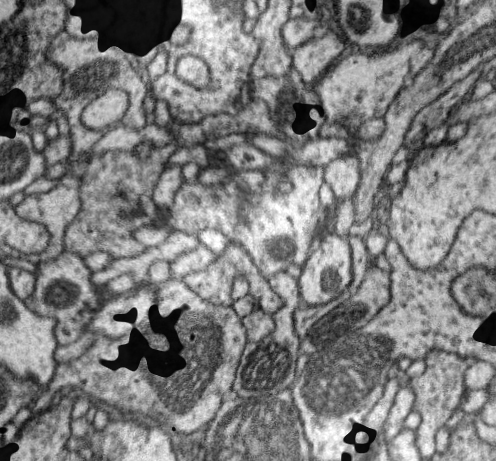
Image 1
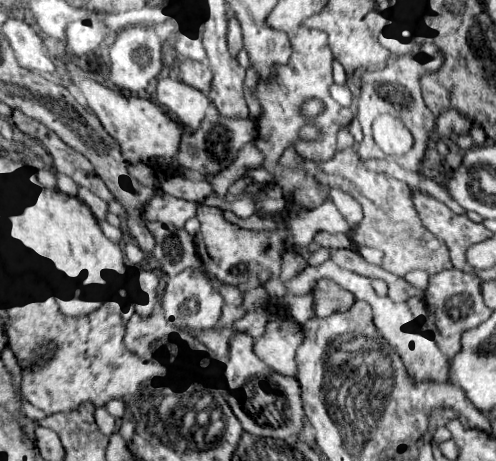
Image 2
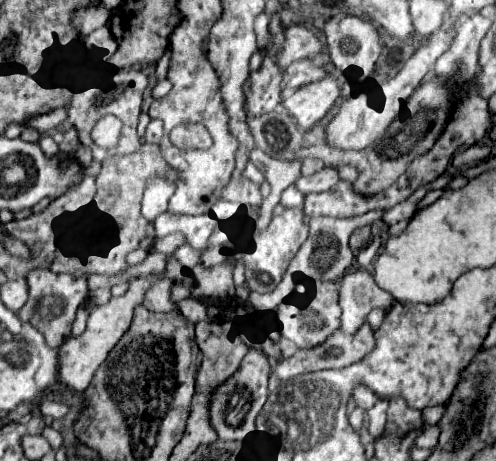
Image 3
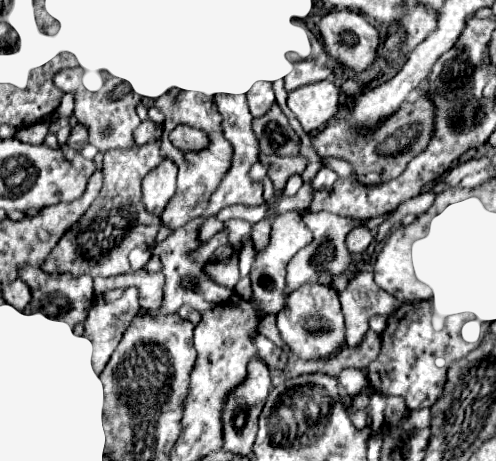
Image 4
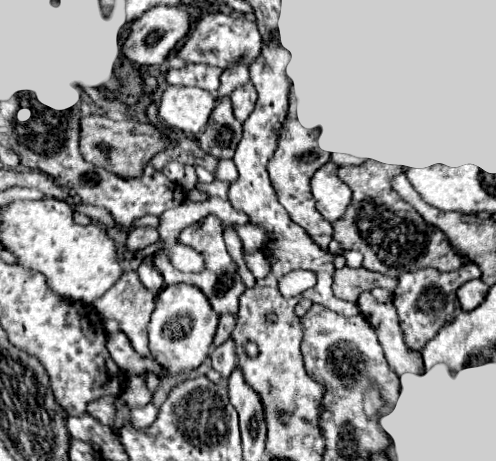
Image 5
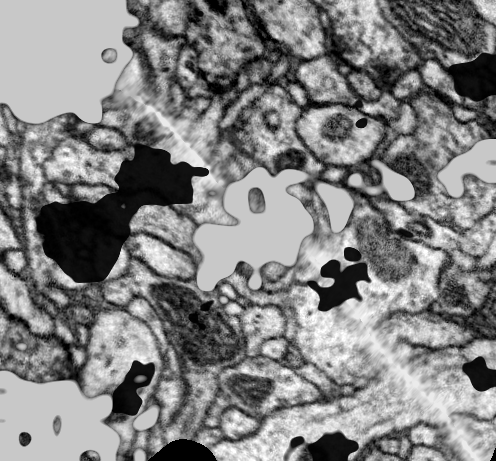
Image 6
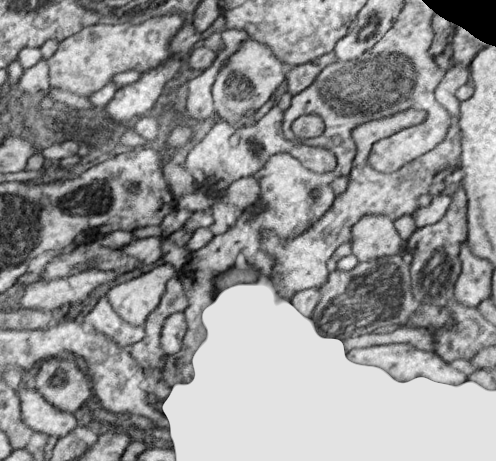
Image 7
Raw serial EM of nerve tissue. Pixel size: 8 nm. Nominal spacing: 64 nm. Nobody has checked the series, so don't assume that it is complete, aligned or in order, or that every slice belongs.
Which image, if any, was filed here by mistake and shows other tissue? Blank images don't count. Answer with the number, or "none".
none

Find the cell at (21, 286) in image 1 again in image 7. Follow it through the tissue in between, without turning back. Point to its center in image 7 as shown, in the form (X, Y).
(474, 285)

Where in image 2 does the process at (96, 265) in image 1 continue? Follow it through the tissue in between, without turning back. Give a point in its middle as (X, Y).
(417, 279)

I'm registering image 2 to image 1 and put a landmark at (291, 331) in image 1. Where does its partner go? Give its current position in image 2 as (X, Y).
(238, 354)

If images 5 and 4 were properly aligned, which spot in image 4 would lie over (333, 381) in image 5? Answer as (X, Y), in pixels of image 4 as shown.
(159, 389)

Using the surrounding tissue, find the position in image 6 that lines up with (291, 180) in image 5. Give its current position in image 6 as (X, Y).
(157, 217)

